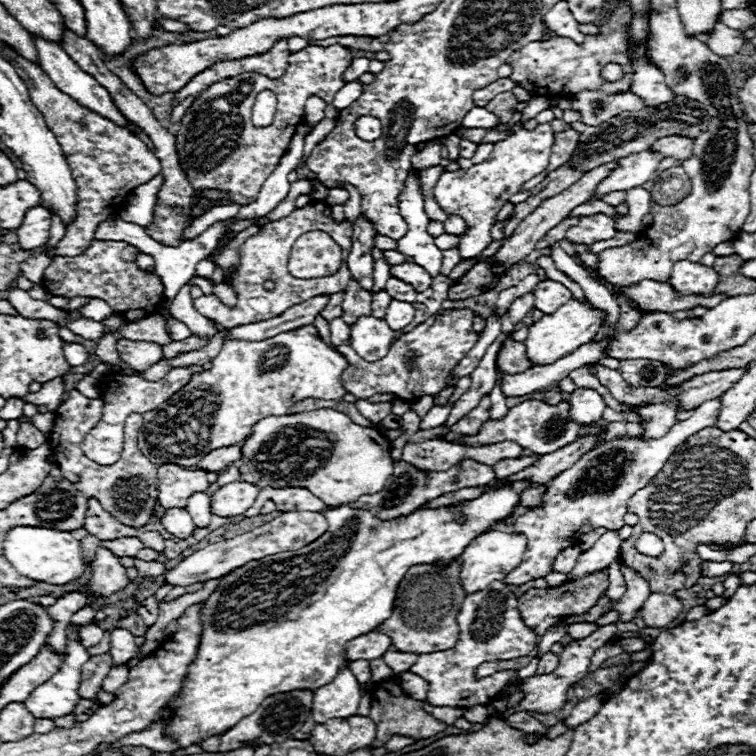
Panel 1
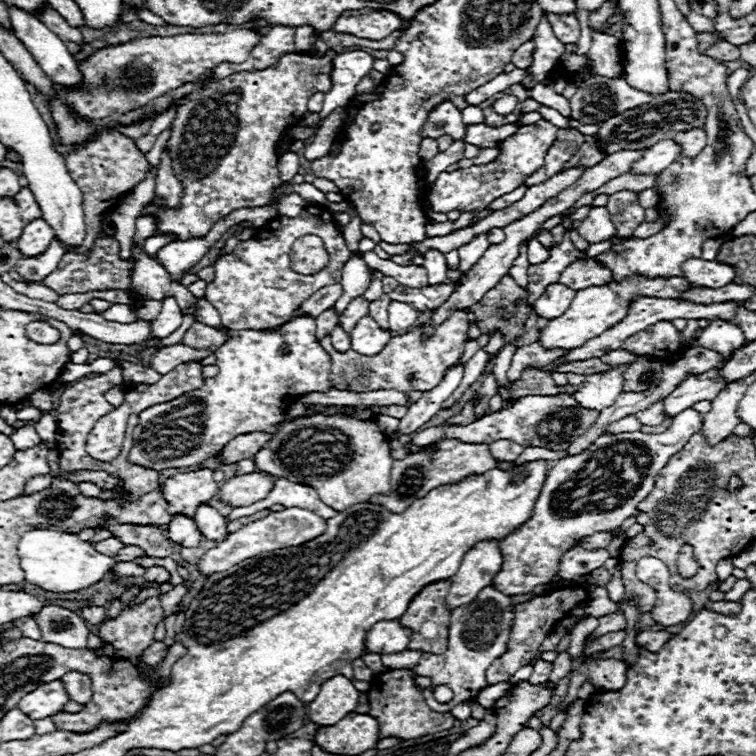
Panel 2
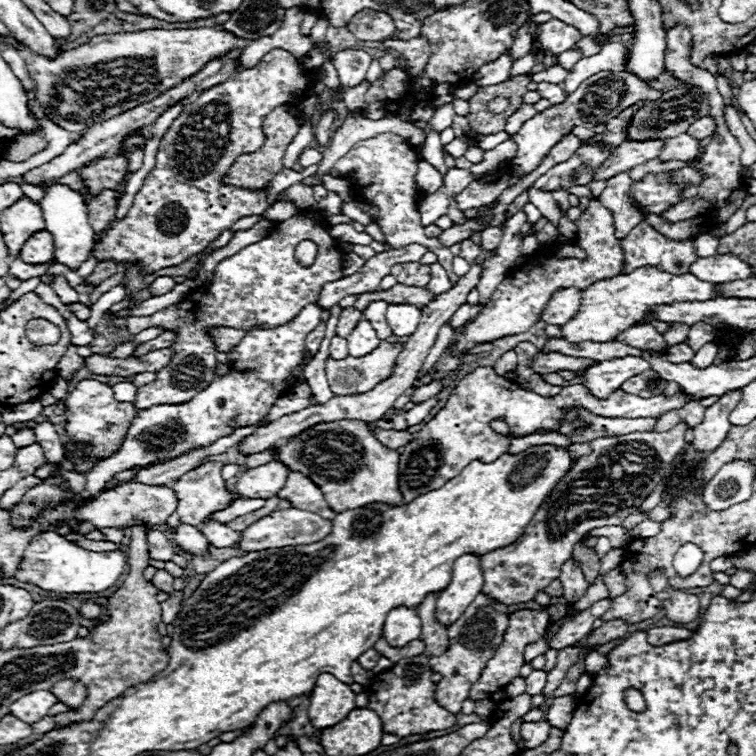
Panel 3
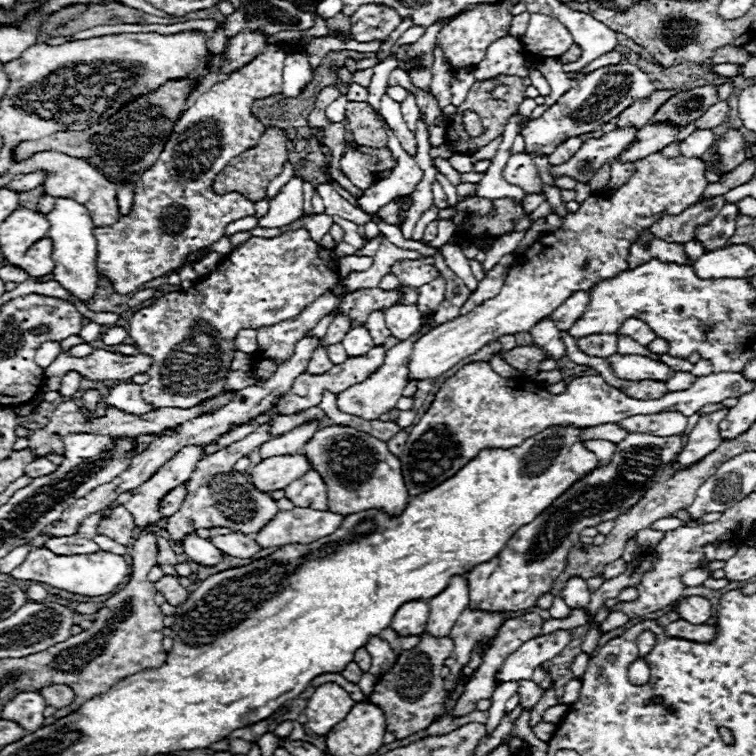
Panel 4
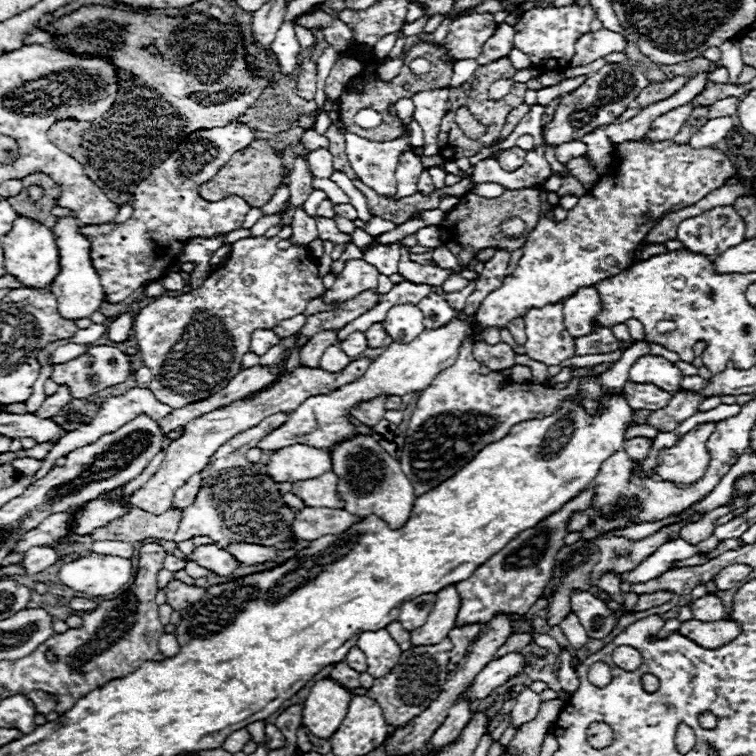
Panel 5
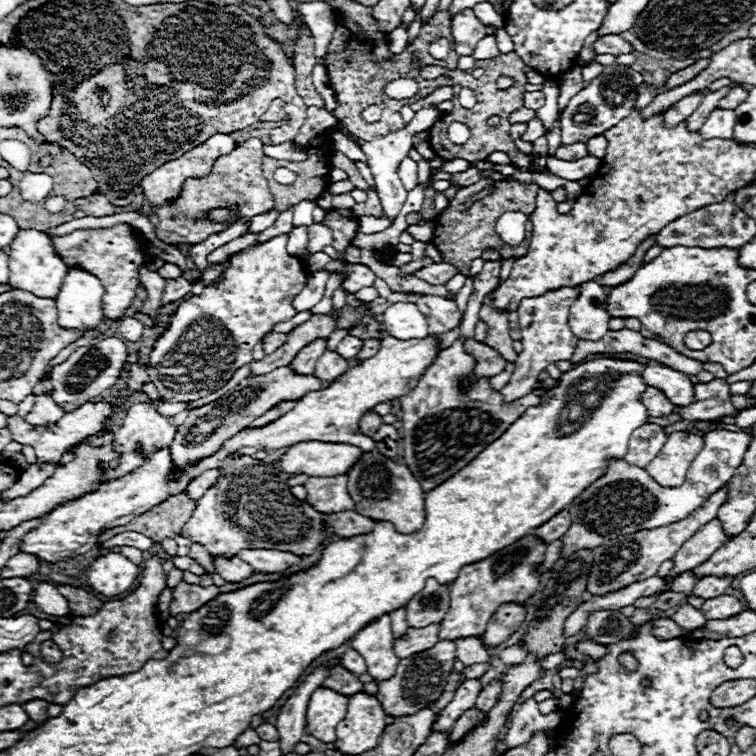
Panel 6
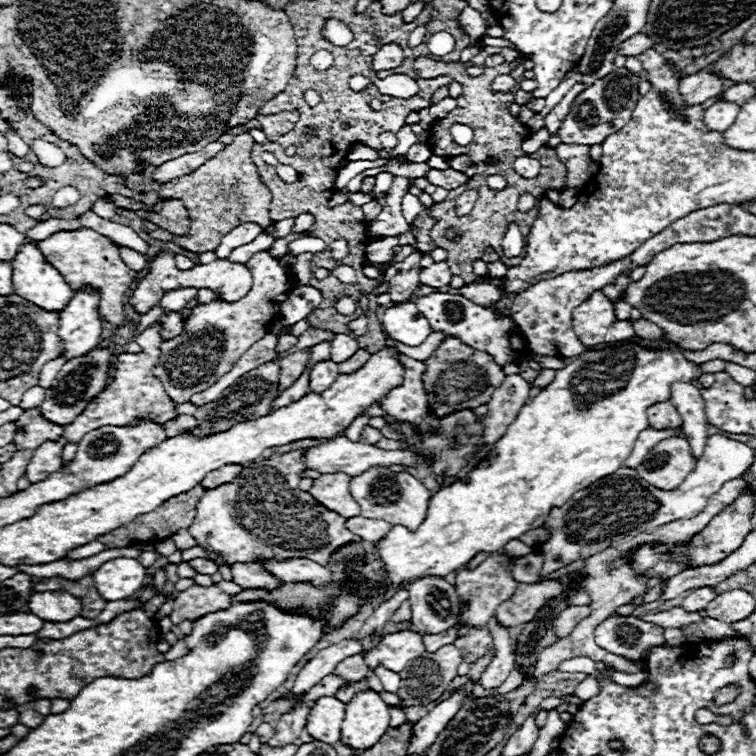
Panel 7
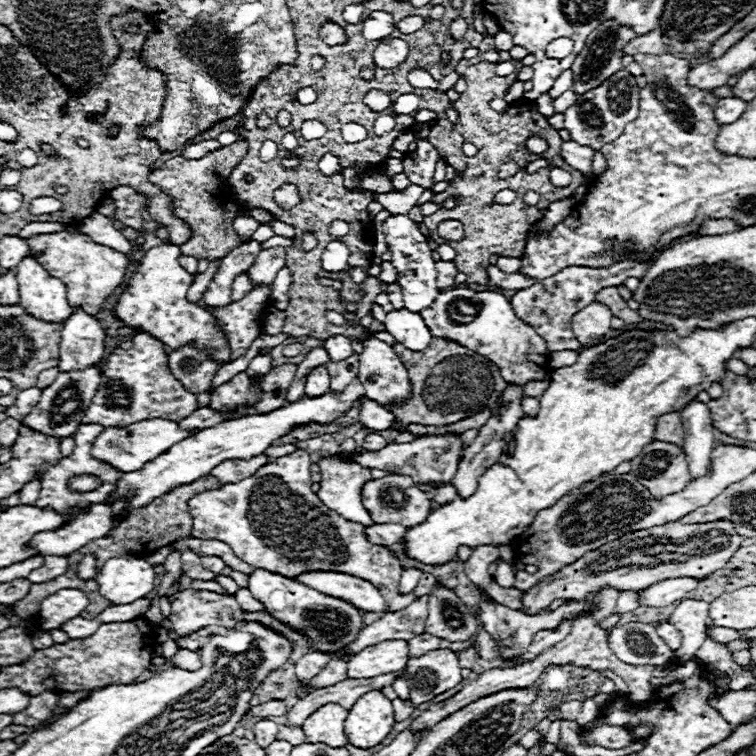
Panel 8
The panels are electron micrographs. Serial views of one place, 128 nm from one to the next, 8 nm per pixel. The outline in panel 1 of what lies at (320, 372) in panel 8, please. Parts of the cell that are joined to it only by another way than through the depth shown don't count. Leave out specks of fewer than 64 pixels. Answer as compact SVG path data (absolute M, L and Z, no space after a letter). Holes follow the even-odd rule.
M336 318L336 320L330 322L330 334L332 334L332 344L334 346L348 344L348 340L350 340L350 326L342 318Z

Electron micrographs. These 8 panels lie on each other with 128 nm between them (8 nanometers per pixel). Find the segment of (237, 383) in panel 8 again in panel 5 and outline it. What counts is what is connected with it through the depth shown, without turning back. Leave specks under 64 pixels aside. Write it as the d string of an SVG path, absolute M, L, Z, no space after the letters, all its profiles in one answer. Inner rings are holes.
M362 358L362 360L350 362L348 368L340 370L340 372L324 372L320 368L296 368L296 372L290 372L288 376L280 376L280 380L276 380L274 386L270 386L270 388L260 388L260 390L248 394L246 398L236 400L236 402L232 402L232 404L228 404L216 412L208 412L196 420L190 420L184 426L182 436L172 440L168 444L168 448L164 450L164 460L162 460L158 472L142 488L138 488L132 494L132 504L136 508L142 508L142 510L152 512L152 514L166 512L172 506L174 492L180 486L184 486L192 474L202 472L210 464L210 458L218 450L218 446L222 446L226 440L230 440L238 432L252 428L254 424L264 420L264 416L270 416L270 414L276 414L282 410L292 412L306 398L316 396L316 394L328 394L328 392L340 388L342 384L348 384L348 382L360 378L368 366L370 366L370 360Z

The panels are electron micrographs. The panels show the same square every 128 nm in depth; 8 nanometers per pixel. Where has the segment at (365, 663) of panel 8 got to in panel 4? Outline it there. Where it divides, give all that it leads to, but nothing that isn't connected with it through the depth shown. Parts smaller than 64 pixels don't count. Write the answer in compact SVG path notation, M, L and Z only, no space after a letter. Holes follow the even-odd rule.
M454 576L444 592L428 600L430 618L424 628L426 634L444 638L456 624L462 610L468 606L468 582L464 576Z

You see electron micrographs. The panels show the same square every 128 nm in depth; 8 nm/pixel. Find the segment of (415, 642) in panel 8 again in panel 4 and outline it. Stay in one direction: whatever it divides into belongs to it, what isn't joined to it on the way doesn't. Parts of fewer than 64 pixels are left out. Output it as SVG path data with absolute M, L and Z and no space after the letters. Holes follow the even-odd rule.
M628 434L616 448L612 462L604 468L598 466L592 474L578 480L568 492L552 502L552 508L544 510L536 520L520 528L508 540L506 548L486 564L478 564L468 574L468 608L480 608L482 612L518 612L536 606L536 600L550 592L558 574L566 568L566 556L572 544L578 542L580 530L596 526L604 520L614 520L620 512L632 508L654 482L660 482L672 456L682 450L682 436L652 436L652 434Z

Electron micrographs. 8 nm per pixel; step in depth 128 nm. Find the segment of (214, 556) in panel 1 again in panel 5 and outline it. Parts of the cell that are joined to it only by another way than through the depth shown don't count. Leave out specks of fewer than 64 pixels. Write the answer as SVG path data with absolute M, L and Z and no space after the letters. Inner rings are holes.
M302 508L292 524L294 536L298 540L316 540L326 534L340 534L362 518L354 516L342 508Z

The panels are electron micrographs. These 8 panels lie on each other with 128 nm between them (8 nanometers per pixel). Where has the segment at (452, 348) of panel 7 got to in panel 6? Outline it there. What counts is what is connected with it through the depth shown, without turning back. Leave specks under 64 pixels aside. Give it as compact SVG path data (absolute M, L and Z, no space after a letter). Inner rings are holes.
M468 338L464 342L464 352L468 352L474 360L476 360L476 368L462 380L460 388L470 388L478 378L492 378L496 374L500 374L506 366L506 360L488 344L480 344L472 338Z

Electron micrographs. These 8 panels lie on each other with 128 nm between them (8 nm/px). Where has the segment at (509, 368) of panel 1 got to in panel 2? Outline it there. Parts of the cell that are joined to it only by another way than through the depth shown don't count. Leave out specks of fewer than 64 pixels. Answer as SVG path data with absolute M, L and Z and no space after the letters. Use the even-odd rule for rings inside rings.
M538 342L530 344L530 346L522 346L516 350L514 358L512 358L512 364L510 364L510 370L508 370L508 380L514 382L520 378L522 370L528 366L528 364L538 364L538 366L544 366L544 364L550 364L550 360L556 360L560 356L566 356L570 350L548 350L548 356L542 356L542 346Z

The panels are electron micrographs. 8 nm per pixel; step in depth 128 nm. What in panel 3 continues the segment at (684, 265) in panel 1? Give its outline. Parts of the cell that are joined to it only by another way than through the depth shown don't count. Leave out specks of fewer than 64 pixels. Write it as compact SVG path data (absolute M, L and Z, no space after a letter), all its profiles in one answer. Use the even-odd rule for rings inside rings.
M716 254L710 258L696 258L696 262L690 266L690 274L704 282L720 284L720 282L732 282L732 280L744 280L752 276L752 266L746 264L736 254Z

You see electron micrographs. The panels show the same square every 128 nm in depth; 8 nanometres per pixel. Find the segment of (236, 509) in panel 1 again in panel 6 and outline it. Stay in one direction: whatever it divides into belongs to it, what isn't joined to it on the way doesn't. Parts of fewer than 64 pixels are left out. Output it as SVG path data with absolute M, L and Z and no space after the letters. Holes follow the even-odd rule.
M300 442L290 446L288 454L284 454L278 464L290 476L336 476L346 474L362 454L364 452L352 444Z

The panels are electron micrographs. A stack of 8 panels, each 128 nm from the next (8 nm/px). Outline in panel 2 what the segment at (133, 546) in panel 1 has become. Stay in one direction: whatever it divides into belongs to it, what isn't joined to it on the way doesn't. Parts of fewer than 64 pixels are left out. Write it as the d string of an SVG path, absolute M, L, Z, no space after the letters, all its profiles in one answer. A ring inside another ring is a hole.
M108 538L108 540L102 540L102 542L96 542L94 544L95 550L107 556L114 556L122 546L124 544L118 538Z

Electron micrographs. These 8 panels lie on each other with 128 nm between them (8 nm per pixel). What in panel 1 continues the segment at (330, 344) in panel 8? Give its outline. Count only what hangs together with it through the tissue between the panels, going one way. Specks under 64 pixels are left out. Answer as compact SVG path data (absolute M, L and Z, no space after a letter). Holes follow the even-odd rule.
M360 316L350 326L350 346L356 354L368 362L376 362L388 354L390 344L394 342L394 332L384 320L374 316Z

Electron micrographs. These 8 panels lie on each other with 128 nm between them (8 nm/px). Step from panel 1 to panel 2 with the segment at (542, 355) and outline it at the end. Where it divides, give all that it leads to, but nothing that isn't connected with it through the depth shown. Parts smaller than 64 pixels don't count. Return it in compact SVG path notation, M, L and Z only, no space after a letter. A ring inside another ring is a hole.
M630 276L622 282L608 282L600 288L584 288L584 292L576 292L570 308L556 320L550 320L548 326L540 332L540 342L546 348L580 348L584 342L600 336L628 314L628 304L636 300L636 296L656 296L656 298L680 298L682 292L694 288L684 280L684 276L676 278L644 278Z

